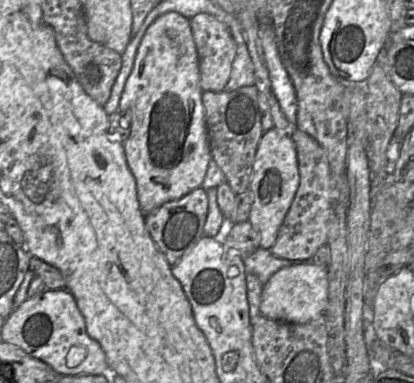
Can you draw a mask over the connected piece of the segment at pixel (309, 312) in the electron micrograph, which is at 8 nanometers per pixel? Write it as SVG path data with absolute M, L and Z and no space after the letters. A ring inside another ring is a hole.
M296 263L281 268L263 285L260 312L271 320L305 324L324 313L327 302L327 268L312 263Z

